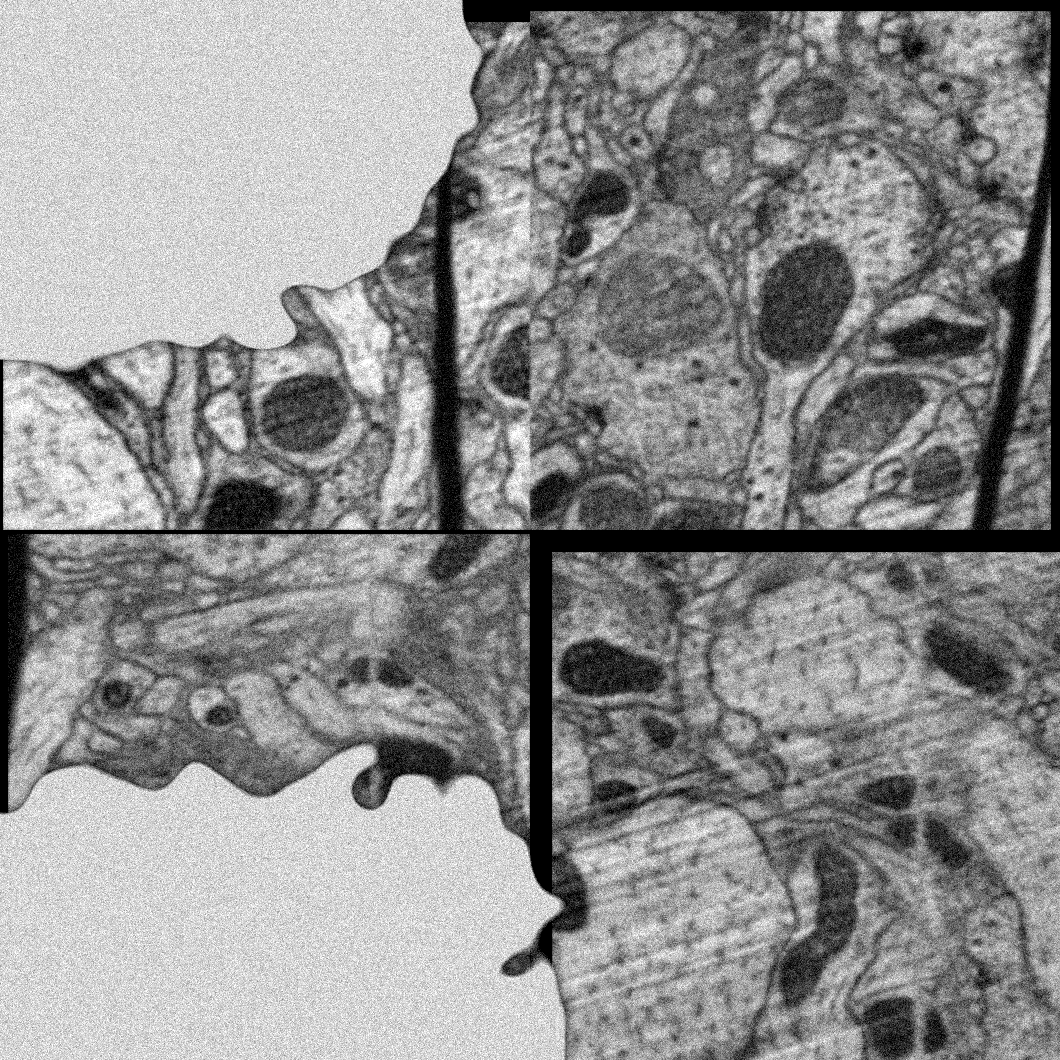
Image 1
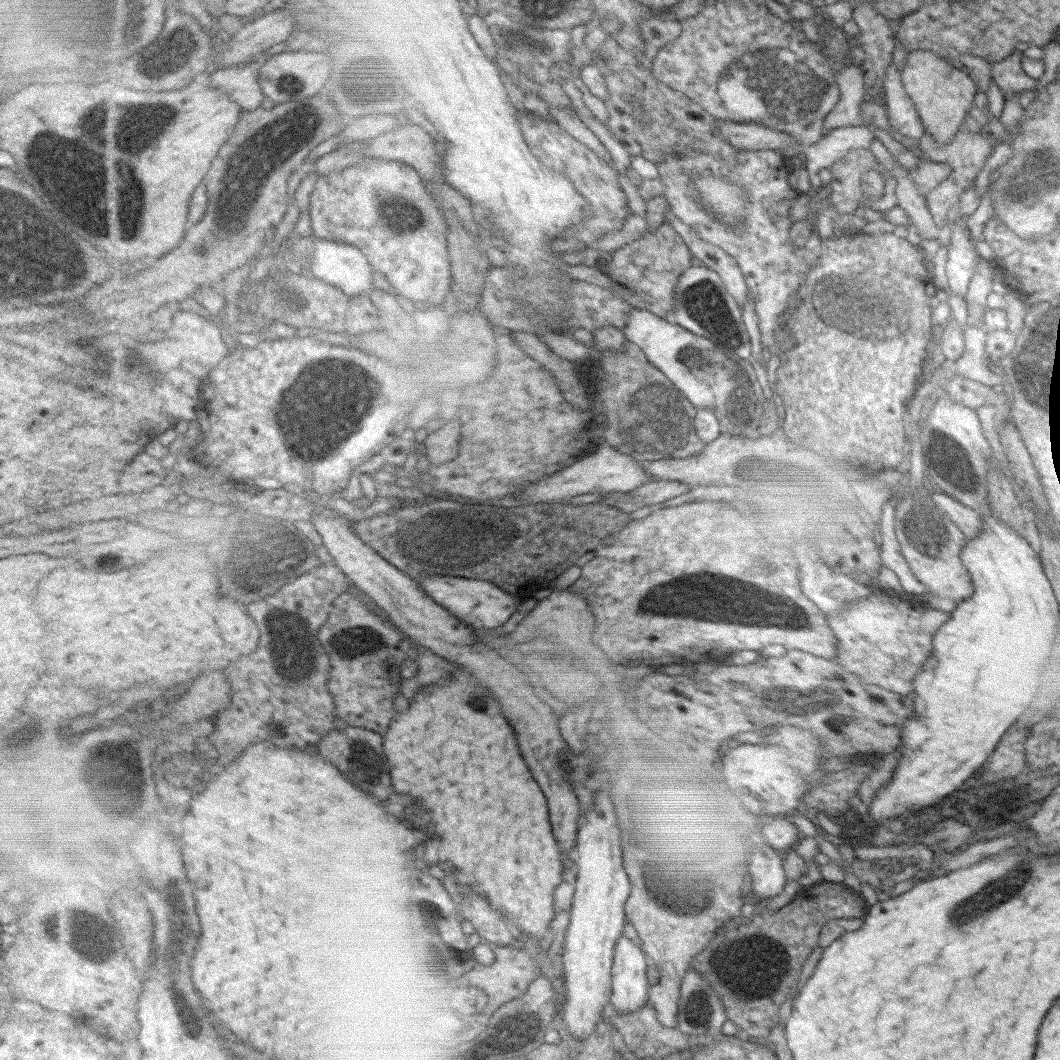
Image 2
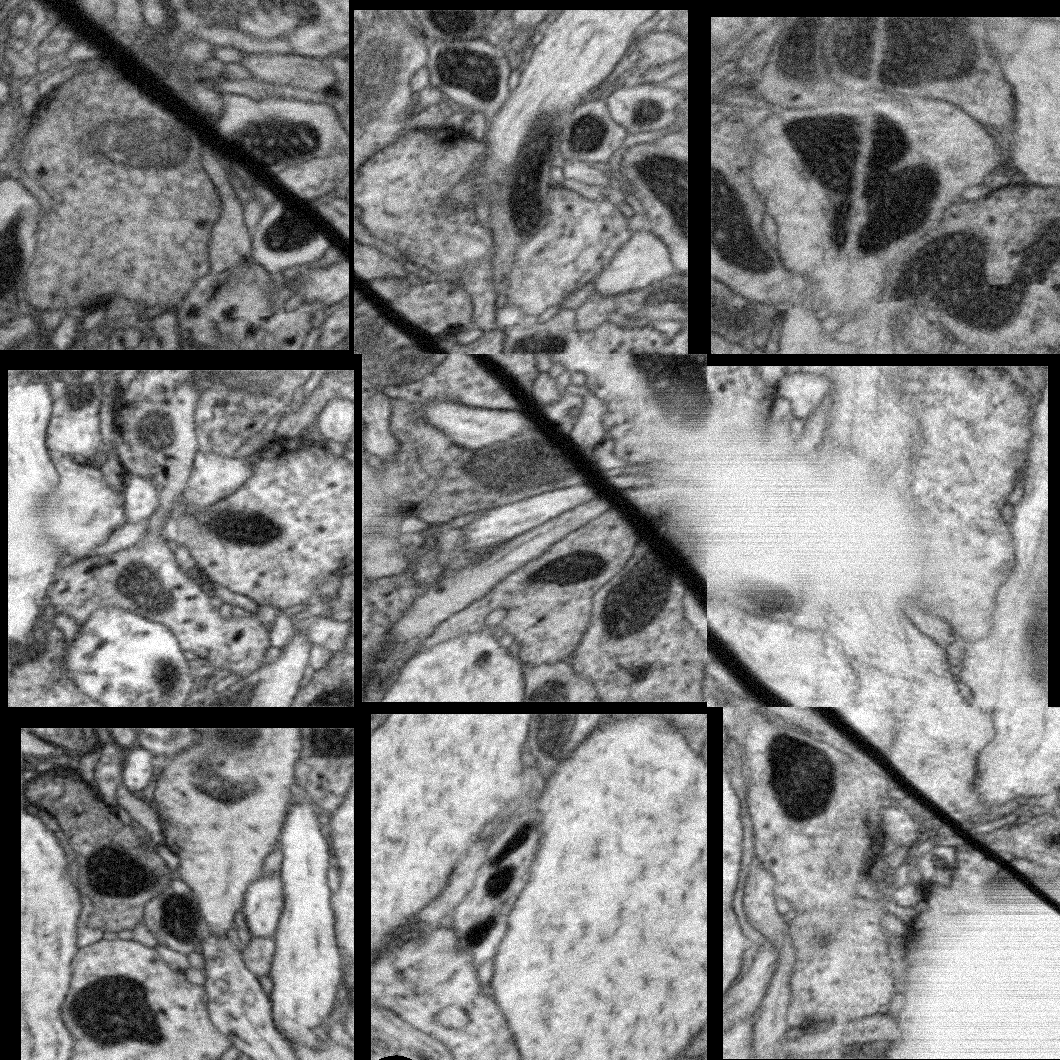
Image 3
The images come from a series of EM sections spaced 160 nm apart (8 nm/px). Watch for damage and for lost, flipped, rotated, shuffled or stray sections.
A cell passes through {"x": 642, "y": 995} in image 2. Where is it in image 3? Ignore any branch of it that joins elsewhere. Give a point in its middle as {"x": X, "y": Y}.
{"x": 264, "y": 901}

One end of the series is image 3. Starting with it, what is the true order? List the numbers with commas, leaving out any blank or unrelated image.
3, 2, 1

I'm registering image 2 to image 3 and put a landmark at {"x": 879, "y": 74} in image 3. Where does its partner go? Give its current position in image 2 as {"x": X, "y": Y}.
{"x": 110, "y": 60}

